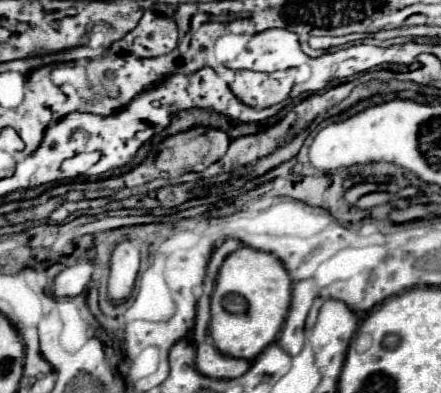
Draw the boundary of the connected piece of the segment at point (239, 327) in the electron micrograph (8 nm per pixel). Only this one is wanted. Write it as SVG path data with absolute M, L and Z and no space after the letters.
M242 247L240 251L228 255L228 259L224 261L224 265L218 273L214 293L212 293L210 335L214 339L216 349L222 355L236 355L238 359L254 361L270 343L276 341L280 327L286 319L290 301L292 301L292 279L284 271L284 265L276 257L272 257L270 253L256 251L252 247Z

